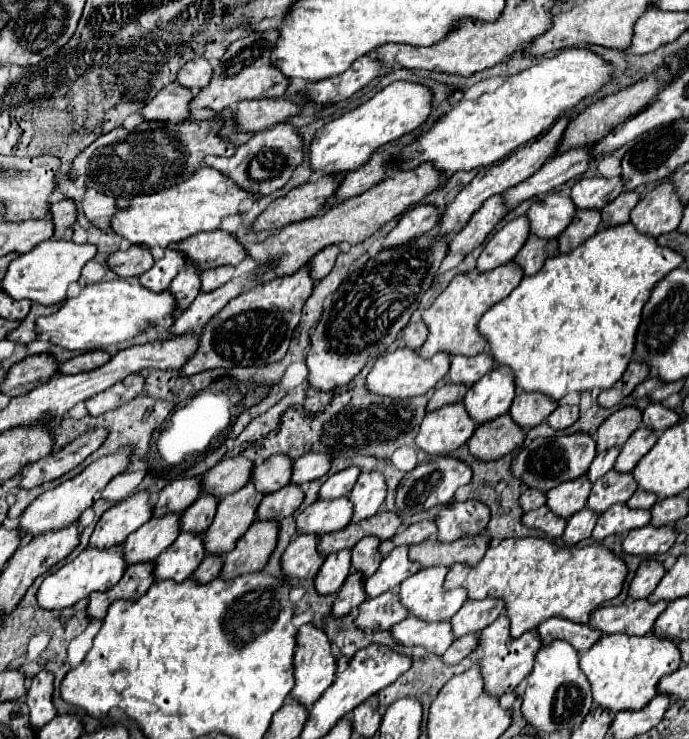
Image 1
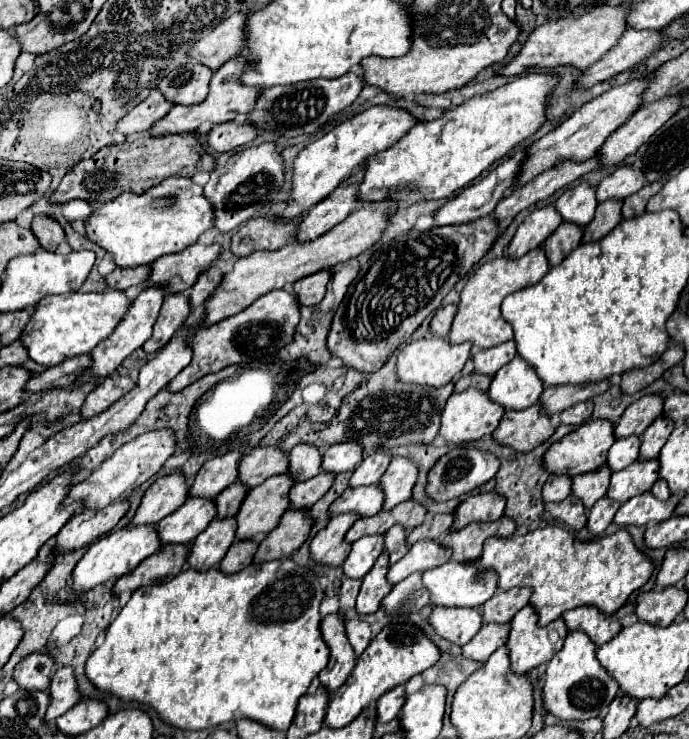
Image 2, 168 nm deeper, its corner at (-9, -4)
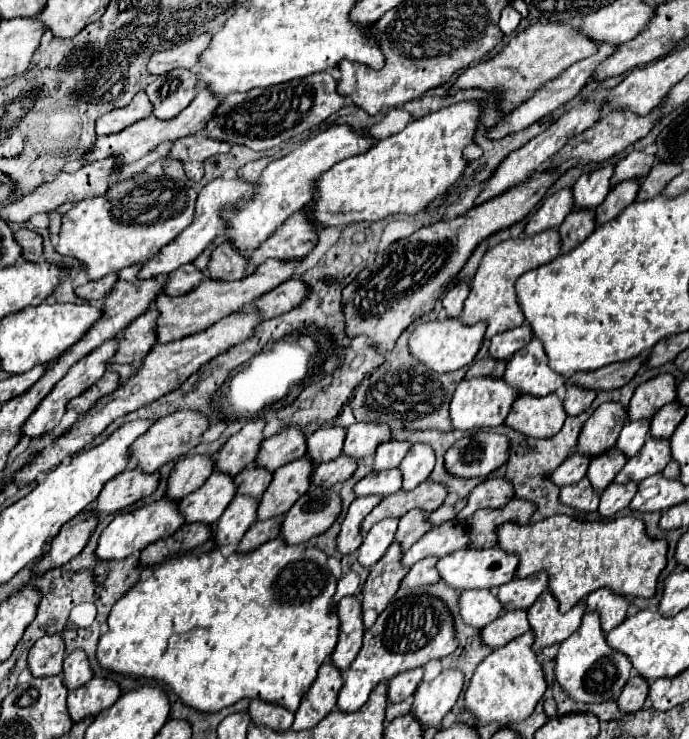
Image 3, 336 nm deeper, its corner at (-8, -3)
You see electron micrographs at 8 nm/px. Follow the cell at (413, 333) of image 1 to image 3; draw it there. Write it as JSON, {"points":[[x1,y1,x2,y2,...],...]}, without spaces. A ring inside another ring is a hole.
{"points":[[460,283,460,285,452,287,446,293,446,297,442,299,442,303,444,303,444,311,446,311,448,317,458,317,462,313,462,305,464,305,464,301,468,297,468,291,470,291,468,283]]}

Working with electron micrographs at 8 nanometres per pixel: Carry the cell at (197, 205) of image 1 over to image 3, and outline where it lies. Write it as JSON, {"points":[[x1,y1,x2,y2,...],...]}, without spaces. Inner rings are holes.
{"points":[[138,175,110,187,106,197,76,203,62,219,56,251,80,259,94,281,134,263,144,263,192,223,196,195,194,187,176,183,170,177]]}

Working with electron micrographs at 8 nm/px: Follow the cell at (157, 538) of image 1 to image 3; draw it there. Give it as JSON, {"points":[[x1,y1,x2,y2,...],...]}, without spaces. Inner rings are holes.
{"points":[[214,471,198,491,190,493,180,501,178,511,182,513,184,523,212,525,220,519,234,495,234,479,230,475]]}

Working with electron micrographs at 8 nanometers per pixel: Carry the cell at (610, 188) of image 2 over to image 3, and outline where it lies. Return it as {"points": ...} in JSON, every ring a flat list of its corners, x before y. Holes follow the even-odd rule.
{"points":[[632,151,628,157,624,157,616,167,614,167,614,175,610,179,610,185,616,187,622,181,628,179,644,179,648,175,648,171,654,165,654,155,644,155,640,151]]}

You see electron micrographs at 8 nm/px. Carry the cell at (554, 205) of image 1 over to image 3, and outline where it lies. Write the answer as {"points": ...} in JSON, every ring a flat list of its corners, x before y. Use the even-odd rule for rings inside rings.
{"points":[[604,167,592,173,584,173,572,187,574,209,596,209,610,191,612,167]]}

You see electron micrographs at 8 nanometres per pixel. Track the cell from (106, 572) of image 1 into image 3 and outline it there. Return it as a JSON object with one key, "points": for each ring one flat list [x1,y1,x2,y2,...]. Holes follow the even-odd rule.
{"points":[[160,499,156,503,150,503,150,505,144,505,140,509,134,509,130,513,116,515,114,521,102,531,94,555,96,555,98,561,120,561,120,559,126,559,132,553,140,553,144,547,156,543,158,539,166,539,176,529,180,529,182,523,184,523,184,519,182,519,182,515,178,513,176,505,170,499]]}

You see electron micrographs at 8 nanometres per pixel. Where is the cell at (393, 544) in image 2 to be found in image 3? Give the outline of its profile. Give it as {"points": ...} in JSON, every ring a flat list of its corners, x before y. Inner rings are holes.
{"points":[[414,509,414,511,408,511,404,517,400,517,396,541,400,543,402,553,408,551,426,531,430,531,430,523,426,523,426,513]]}

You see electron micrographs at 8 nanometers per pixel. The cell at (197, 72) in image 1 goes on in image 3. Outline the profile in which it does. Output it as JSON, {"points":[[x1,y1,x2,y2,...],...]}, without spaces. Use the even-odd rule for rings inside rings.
{"points":[[174,69,158,75,148,87,146,95,154,103,154,115,160,119,172,119,190,105,196,97,198,75,190,69]]}

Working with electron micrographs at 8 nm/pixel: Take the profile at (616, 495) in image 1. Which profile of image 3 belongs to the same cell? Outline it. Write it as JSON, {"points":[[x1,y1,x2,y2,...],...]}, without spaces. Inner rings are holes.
{"points":[[648,437,642,451,638,455,634,455,634,459,626,461,622,471,616,475,614,483,618,483,618,485,630,483,630,481,640,483,646,477,662,473,662,469,670,463,670,459,672,459,670,457,670,443,666,439]]}

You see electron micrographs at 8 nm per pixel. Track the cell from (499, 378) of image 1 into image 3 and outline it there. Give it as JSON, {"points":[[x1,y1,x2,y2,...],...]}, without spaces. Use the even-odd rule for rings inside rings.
{"points":[[532,339,508,359,504,381,518,393,534,397,542,397,564,387,564,377,554,375,554,371,546,367,546,353,538,339]]}

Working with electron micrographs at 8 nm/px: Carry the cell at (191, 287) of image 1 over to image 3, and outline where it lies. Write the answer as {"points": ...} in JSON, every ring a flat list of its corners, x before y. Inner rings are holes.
{"points":[[156,307,142,313,138,319,134,319,122,333,126,335,126,343,122,343,122,351,118,351,118,359,114,363,132,363,140,365,144,357,150,353,150,349,156,343,156,319,160,317,160,311]]}

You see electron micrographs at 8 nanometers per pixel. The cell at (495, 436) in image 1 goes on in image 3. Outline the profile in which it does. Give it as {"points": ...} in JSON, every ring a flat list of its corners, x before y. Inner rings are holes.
{"points":[[554,393,546,397,520,395,514,401,504,425,536,439,548,439,562,429,564,419,566,413,558,395]]}

